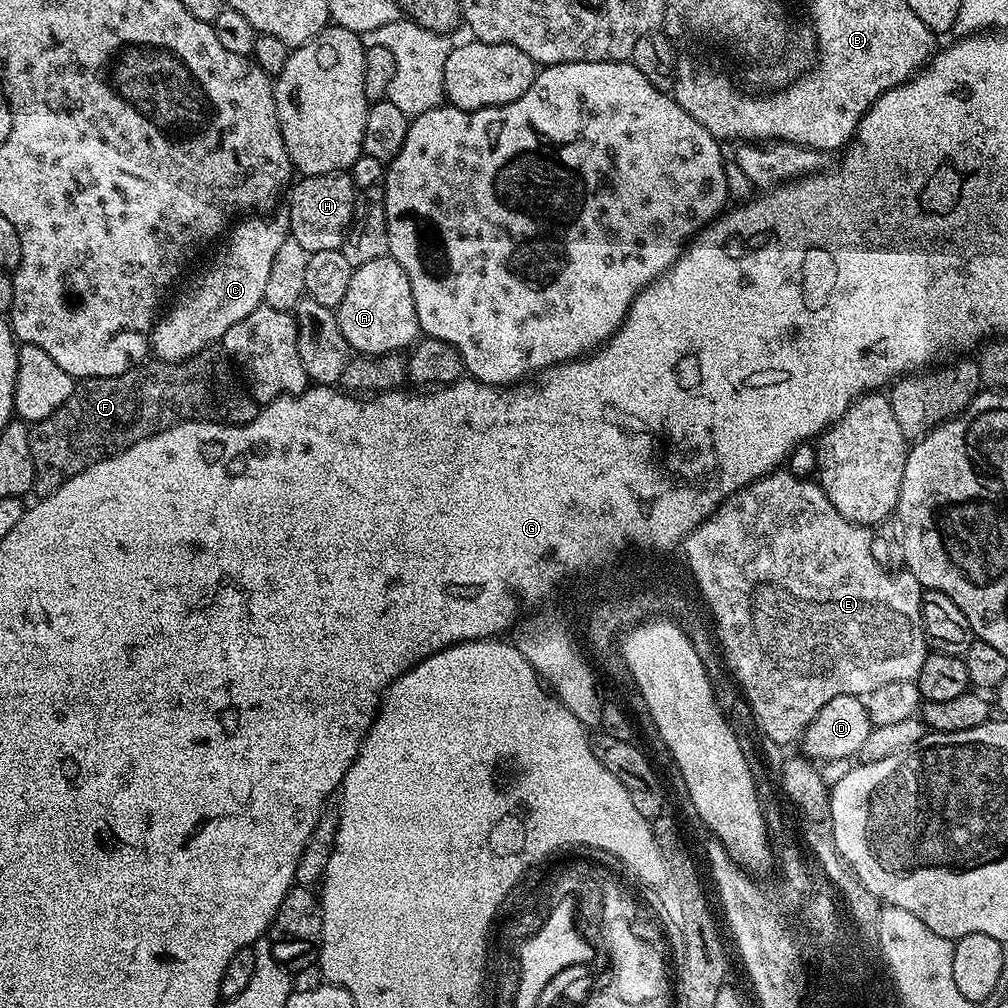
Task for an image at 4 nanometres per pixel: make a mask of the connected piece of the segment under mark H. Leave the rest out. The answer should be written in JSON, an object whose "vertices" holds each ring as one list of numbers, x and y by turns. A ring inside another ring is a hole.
{"vertices":[[331,172,317,176,300,176,297,184,293,186,292,193,288,196,288,217,286,223,288,231,294,242,302,246,302,250,311,254,318,250,334,250,340,248,344,242,344,233,352,223,352,211,356,205,358,184,351,180,348,172]]}

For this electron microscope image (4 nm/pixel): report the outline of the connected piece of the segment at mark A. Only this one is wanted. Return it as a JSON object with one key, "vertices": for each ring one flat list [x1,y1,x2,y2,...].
{"vertices":[[390,255,382,258,374,258,374,262,366,262,353,267,350,284,346,286,346,294,343,295,339,305,334,309,336,325,342,334,342,338,348,343,353,353,365,356,383,356,395,353,397,350,411,349,417,343,421,335,420,323,414,310,410,282,398,266,398,262]]}

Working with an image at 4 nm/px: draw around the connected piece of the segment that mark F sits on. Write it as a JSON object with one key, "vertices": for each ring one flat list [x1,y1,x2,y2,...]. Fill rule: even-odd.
{"vertices":[[209,346,205,348,203,352,195,352,195,354,187,356,184,360,165,362,163,360,153,359,151,361,152,364,148,363,149,362,144,362,135,368,127,368,125,372,117,376,91,376,89,380,80,380,79,383,73,387,70,398,66,398,66,402,62,402,62,406,58,406,58,410,54,410,54,414,50,414,50,418,42,418,41,420,35,421,35,423,29,427,30,458,34,458,34,474,36,475,34,492,37,497,43,498,49,496,51,492,61,488,70,478,74,478,74,474,86,470,94,462,104,460,107,456,118,454,122,450,134,446,134,442,142,442,142,438,153,436,156,432,171,428,174,424,179,424,185,420,210,420,217,424,226,425,249,424,257,414,257,401,252,399,252,393,249,392,247,387,242,383,237,369,233,367,227,355,225,355,219,347]]}

